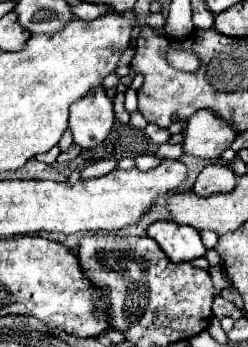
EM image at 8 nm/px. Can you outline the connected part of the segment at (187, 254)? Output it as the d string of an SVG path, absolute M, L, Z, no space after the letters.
M157 221L149 225L147 235L159 243L159 247L169 255L171 261L193 261L207 253L201 243L199 231L193 227L177 225L173 221Z

